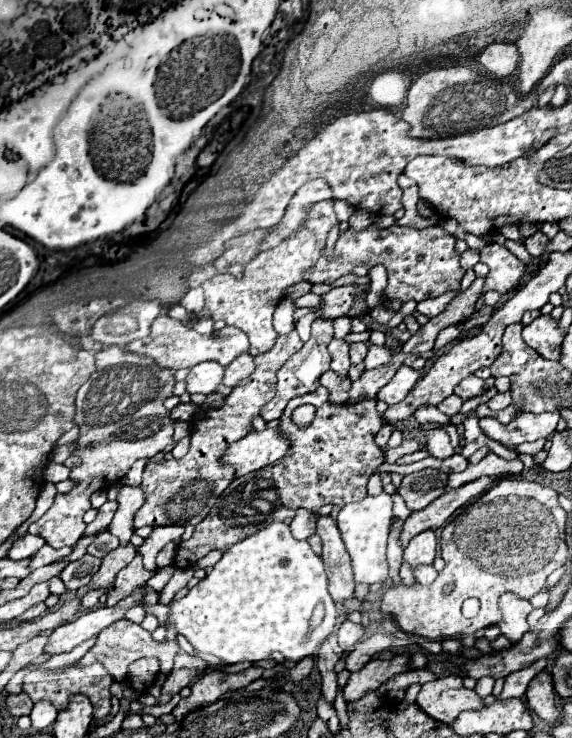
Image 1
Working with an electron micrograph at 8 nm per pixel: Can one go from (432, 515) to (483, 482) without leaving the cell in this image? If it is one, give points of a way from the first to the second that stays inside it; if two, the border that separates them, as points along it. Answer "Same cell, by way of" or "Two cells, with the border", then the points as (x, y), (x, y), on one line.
Same cell, by way of (435, 517)

